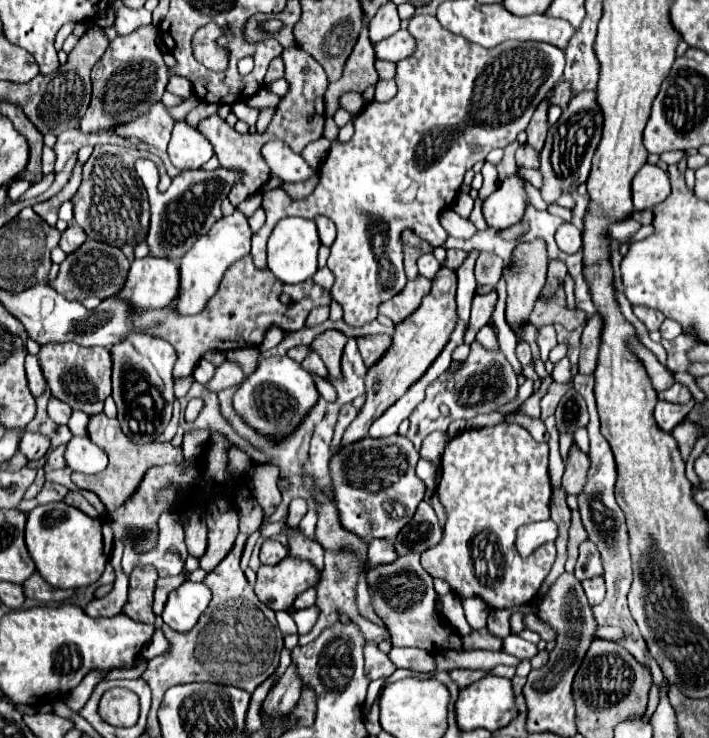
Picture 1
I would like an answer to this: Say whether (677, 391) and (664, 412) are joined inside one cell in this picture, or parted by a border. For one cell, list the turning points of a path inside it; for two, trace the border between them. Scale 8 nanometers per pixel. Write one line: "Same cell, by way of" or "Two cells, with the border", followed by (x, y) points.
Two cells, with the border (659, 401), (684, 405), (688, 404), (692, 397)

